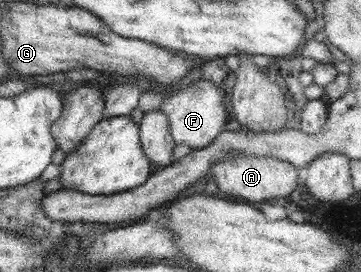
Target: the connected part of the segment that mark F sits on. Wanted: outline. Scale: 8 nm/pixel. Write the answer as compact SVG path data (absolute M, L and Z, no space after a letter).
M200 79L185 88L175 90L160 101L158 109L167 118L169 131L176 145L183 144L191 150L201 149L213 142L223 131L226 112L222 106L222 91L212 81Z

